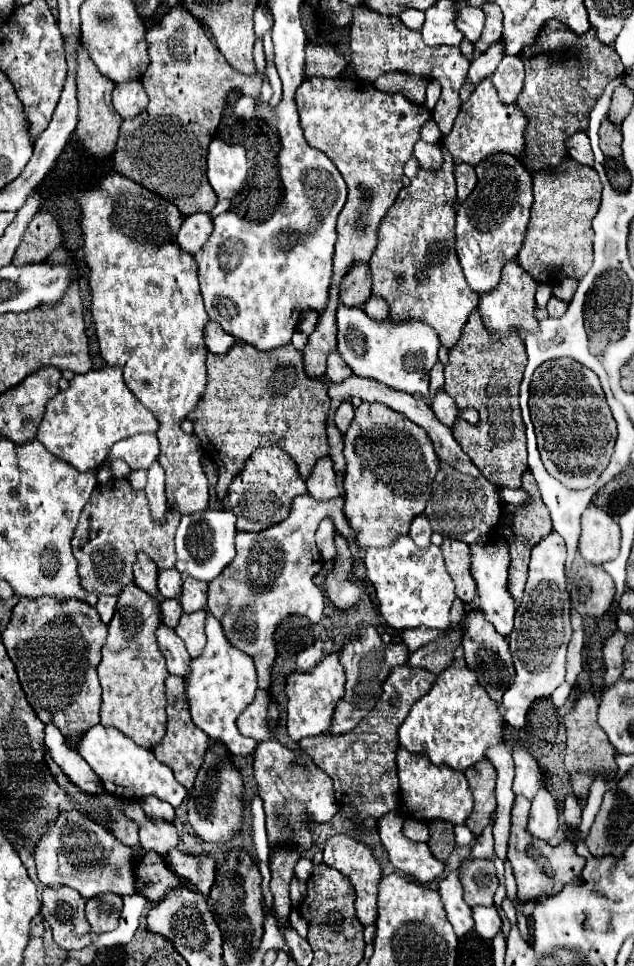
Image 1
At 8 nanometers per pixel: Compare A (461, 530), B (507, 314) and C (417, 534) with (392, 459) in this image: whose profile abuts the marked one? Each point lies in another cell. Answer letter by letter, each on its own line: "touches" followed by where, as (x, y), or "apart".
A: touches (427, 436)
B: apart
C: touches (411, 521)

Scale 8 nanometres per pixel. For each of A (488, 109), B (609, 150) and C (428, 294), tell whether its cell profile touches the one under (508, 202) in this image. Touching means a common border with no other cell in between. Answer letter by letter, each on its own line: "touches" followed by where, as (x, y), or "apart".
A: touches (500, 151)
B: apart
C: touches (458, 258)

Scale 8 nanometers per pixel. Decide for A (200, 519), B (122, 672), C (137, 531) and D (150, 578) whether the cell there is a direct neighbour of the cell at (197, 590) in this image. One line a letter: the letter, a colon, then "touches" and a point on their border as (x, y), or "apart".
A: touches (195, 578)
B: apart
C: apart
D: apart

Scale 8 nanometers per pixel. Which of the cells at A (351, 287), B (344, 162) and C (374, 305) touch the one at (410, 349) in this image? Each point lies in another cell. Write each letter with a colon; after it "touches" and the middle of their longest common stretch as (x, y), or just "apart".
A: touches (350, 306)
B: touches (336, 326)
C: touches (371, 317)

